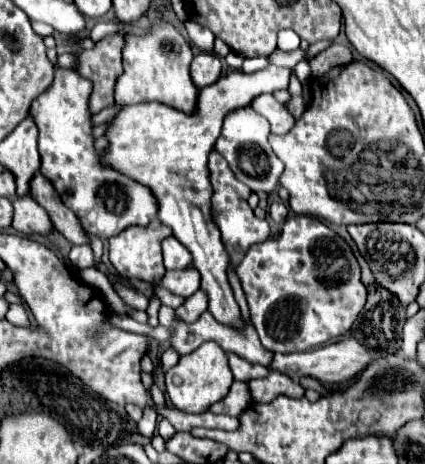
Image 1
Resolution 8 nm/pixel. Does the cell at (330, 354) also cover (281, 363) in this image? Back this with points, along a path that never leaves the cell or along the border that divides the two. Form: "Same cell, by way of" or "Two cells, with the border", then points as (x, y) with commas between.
Same cell, by way of (305, 359)

